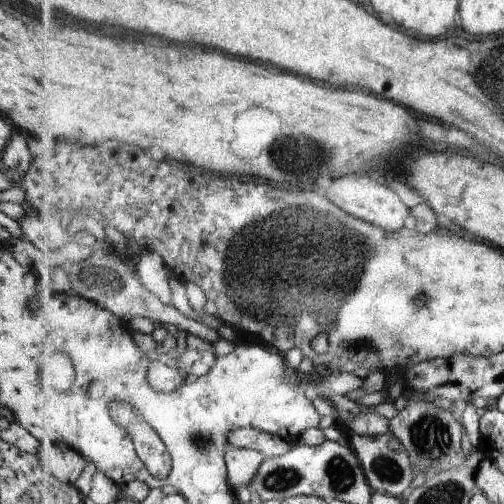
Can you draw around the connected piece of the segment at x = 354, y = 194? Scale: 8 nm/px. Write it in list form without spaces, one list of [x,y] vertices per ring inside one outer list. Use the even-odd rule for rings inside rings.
[[[353,174],[339,178],[333,182],[331,190],[327,188],[325,193],[329,200],[337,204],[341,210],[345,210],[357,218],[369,220],[375,226],[387,228],[387,230],[399,230],[411,223],[411,209],[405,206],[401,196],[395,190],[391,190],[387,184],[381,184],[379,180],[371,178],[369,174],[361,174],[361,178],[353,176]]]

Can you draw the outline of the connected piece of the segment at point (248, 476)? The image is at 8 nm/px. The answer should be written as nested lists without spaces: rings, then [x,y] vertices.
[[[232,447],[225,454],[226,466],[228,468],[228,482],[234,491],[240,486],[253,484],[265,458],[257,450]]]

